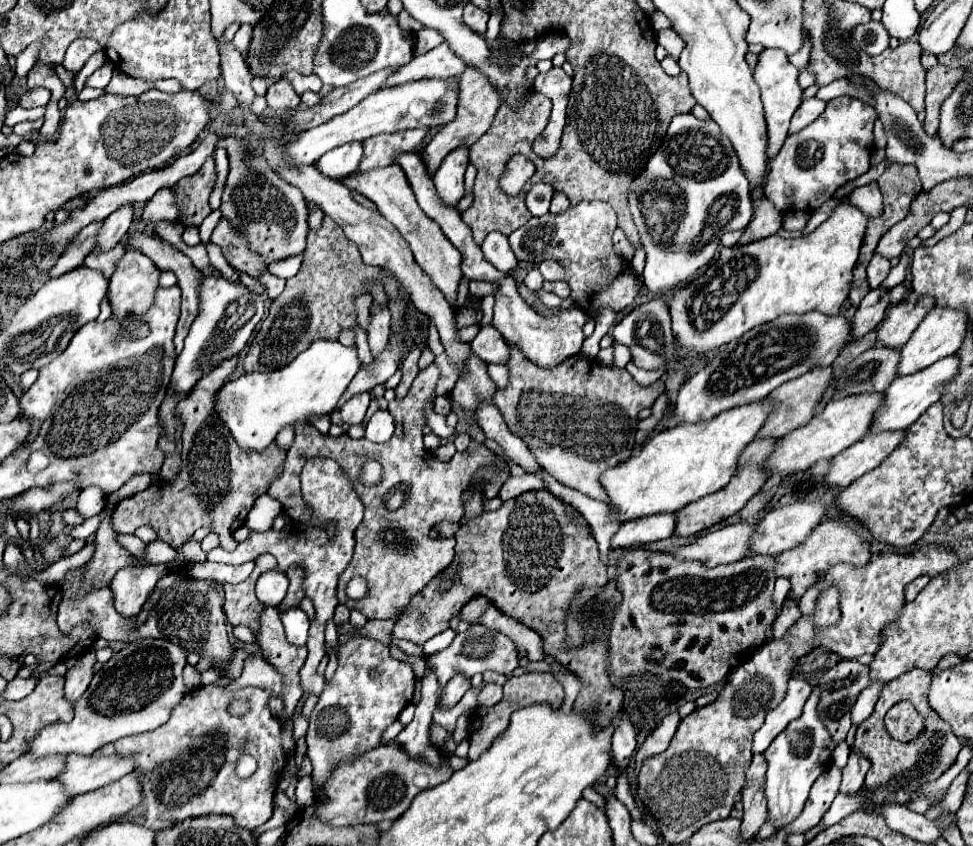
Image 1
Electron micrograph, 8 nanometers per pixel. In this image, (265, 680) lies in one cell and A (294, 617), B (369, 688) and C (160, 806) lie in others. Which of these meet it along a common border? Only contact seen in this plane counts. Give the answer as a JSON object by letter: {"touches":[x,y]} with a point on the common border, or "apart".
{"A":"apart","B":"apart","C":{"touches":[251,686]}}

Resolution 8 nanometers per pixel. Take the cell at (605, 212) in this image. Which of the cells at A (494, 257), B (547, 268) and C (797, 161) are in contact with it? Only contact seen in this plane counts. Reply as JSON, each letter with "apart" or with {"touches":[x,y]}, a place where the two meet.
{"A":{"touches":[512,249]},"B":{"touches":[558,263]},"C":"apart"}

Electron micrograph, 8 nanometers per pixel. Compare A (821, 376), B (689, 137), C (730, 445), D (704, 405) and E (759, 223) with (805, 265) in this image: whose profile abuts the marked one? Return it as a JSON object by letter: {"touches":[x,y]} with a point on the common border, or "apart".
{"A":"apart","B":{"touches":[690,280]},"C":"apart","D":{"touches":[777,317]},"E":{"touches":[758,239]}}

